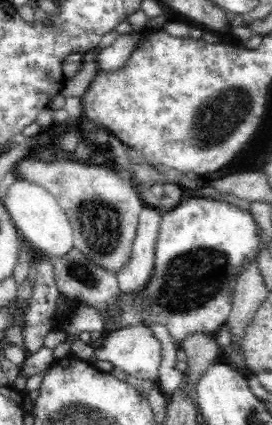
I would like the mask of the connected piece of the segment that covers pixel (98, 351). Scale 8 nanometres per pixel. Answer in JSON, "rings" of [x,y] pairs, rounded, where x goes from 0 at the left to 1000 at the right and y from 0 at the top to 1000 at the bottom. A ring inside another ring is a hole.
{"rings":[[[460,772],[393,781],[375,816],[349,814],[342,838],[316,845],[320,854],[349,856],[360,847],[397,847],[412,861],[430,864],[504,901],[526,894],[577,899],[588,852],[596,847],[596,819],[588,805],[559,786],[555,772]]]}

